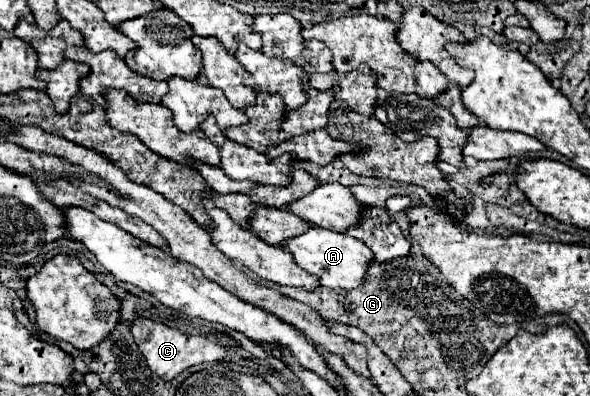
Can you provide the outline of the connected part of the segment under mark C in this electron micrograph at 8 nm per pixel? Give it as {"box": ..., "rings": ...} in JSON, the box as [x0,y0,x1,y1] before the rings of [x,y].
{"box":[131,318,225,380],"rings":[[[149,318],[133,320],[131,332],[133,332],[133,338],[135,338],[139,350],[143,352],[143,356],[147,360],[147,366],[163,380],[175,378],[177,374],[181,374],[189,366],[197,366],[203,362],[217,362],[217,360],[223,360],[223,356],[225,356],[223,346],[207,340],[205,336],[189,336],[189,334],[183,334],[175,328],[161,324],[161,322],[149,320]]]}

